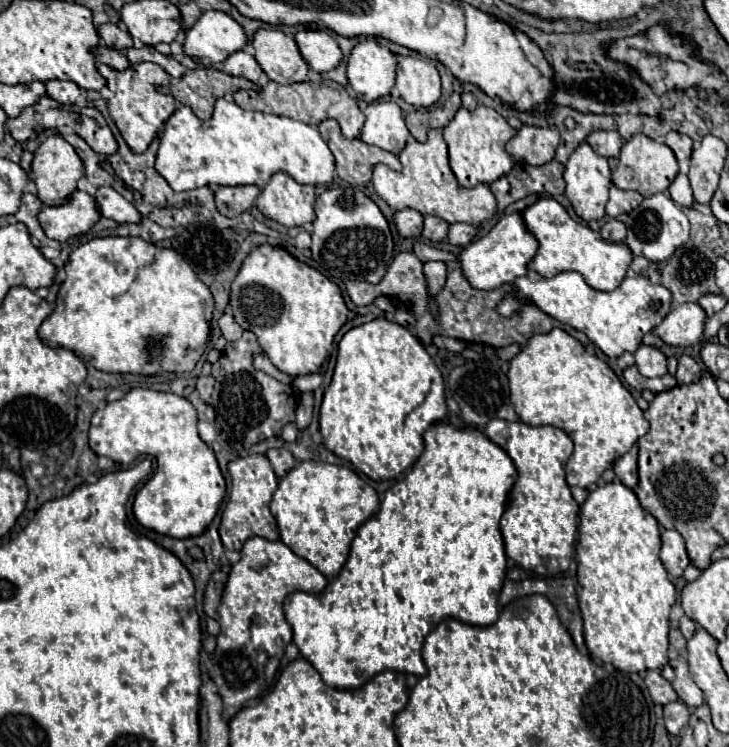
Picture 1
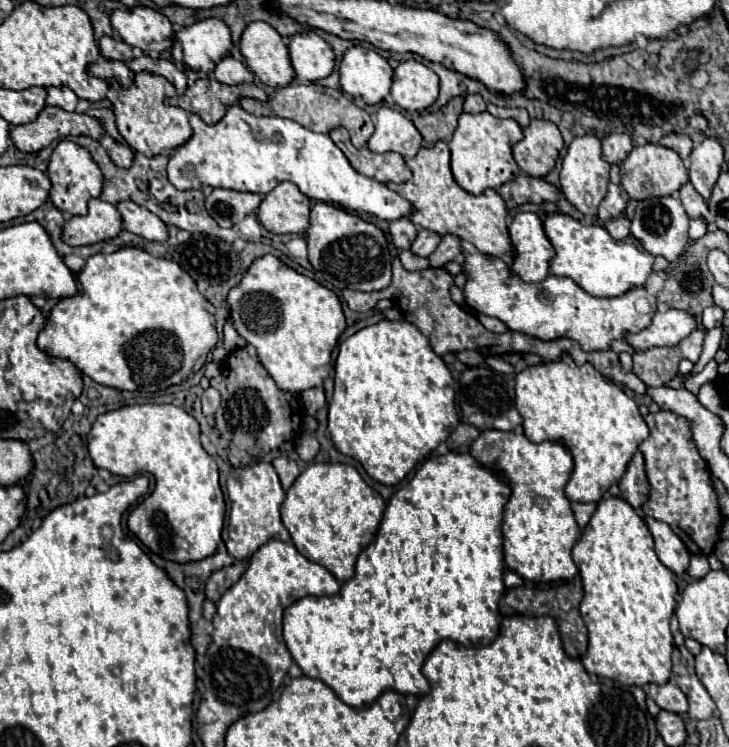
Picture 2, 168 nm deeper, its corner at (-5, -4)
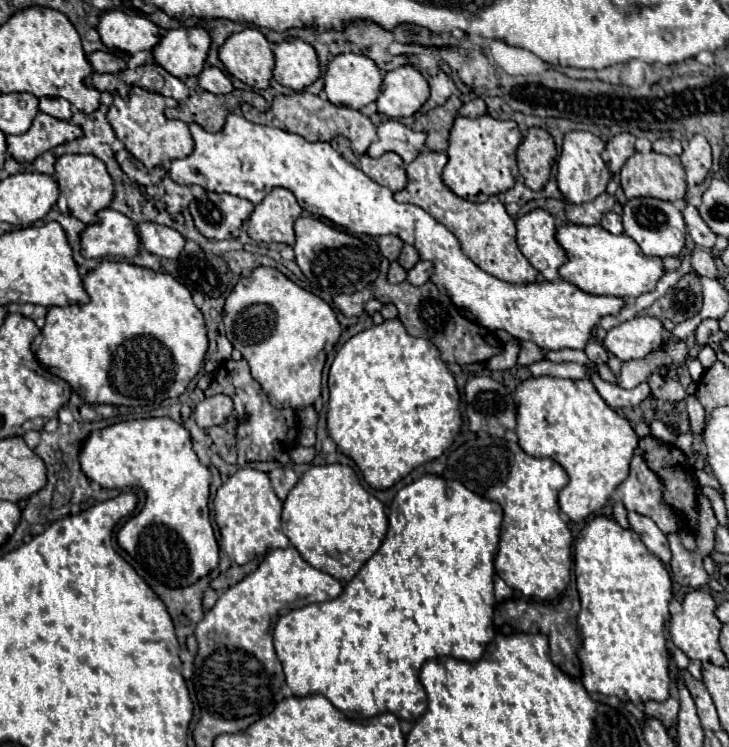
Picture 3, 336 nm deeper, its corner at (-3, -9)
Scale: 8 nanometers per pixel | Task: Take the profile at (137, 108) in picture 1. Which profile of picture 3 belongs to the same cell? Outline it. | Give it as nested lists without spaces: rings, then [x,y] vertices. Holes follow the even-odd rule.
[[[136,90],[136,92],[130,92],[130,96],[128,96],[126,102],[124,102],[124,100],[116,100],[116,102],[110,106],[110,110],[108,110],[108,122],[112,124],[116,136],[124,142],[126,150],[128,150],[134,158],[138,158],[146,168],[154,168],[154,166],[158,166],[158,164],[162,164],[162,162],[166,162],[166,160],[184,158],[184,156],[188,156],[188,154],[192,152],[192,148],[194,148],[194,140],[192,140],[192,134],[190,134],[190,130],[188,130],[188,124],[182,122],[182,120],[170,120],[170,118],[164,116],[164,108],[175,108],[178,106],[178,102],[173,98],[165,98],[168,100],[168,106],[164,104],[164,96],[160,96],[160,94],[150,92],[150,98],[146,100],[146,96],[140,96],[138,90]]]

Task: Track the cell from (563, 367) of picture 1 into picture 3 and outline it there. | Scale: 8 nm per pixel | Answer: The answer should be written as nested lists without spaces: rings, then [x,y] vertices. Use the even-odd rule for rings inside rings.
[[[526,378],[514,392],[518,406],[518,444],[530,456],[550,456],[568,472],[570,482],[560,490],[560,510],[580,522],[598,514],[614,488],[626,480],[628,466],[638,448],[638,434],[628,418],[610,408],[596,392],[590,378]]]

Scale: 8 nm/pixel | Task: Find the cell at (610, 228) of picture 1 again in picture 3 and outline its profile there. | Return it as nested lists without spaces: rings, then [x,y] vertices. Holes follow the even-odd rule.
[[[608,212],[604,214],[604,220],[600,222],[600,226],[612,234],[622,234],[624,228],[622,228],[622,218],[616,214],[616,212]]]

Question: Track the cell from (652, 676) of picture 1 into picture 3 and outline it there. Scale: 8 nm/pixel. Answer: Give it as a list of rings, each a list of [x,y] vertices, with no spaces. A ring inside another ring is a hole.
[[[668,698],[664,702],[646,702],[646,714],[652,716],[652,718],[658,718],[666,728],[674,728],[676,722],[678,722],[678,710],[680,710],[680,704],[678,700],[674,698]]]

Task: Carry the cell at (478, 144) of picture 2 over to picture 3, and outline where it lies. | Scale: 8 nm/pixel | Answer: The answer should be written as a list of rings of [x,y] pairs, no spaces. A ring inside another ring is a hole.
[[[488,114],[480,118],[454,120],[448,140],[448,164],[442,172],[444,184],[464,200],[484,202],[492,194],[506,192],[514,186],[518,176],[514,150],[522,140],[522,132],[514,120],[496,120]]]

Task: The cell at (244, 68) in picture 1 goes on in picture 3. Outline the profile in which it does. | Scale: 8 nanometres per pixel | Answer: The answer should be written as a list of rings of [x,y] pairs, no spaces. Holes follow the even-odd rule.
[[[206,66],[200,74],[200,86],[212,94],[228,94],[234,90],[232,80],[226,72],[222,72],[220,68],[214,66]]]

